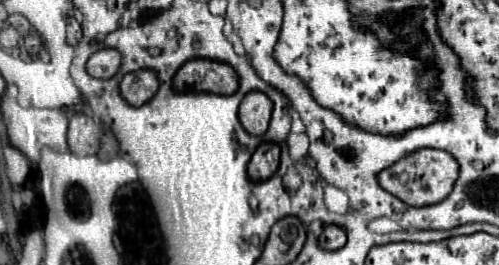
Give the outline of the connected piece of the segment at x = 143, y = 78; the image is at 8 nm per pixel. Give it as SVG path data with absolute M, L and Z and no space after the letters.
M140 69L134 73L126 73L124 79L120 81L122 97L134 107L140 107L148 99L152 99L158 87L160 87L158 75L152 69Z

